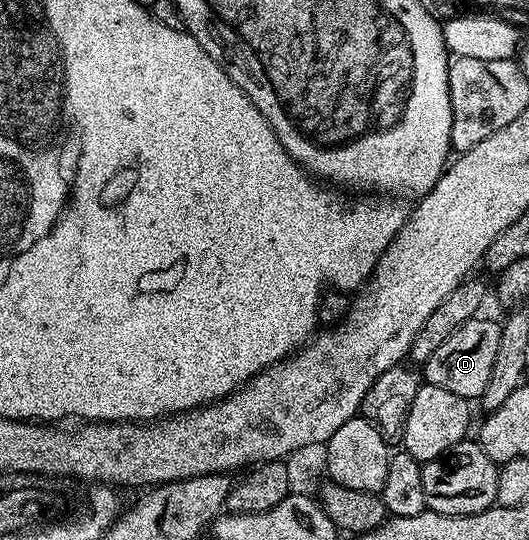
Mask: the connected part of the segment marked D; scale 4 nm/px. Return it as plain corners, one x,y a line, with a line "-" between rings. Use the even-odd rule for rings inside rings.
474,318
458,326
451,338
447,338
447,342
443,342
443,346
439,346
439,350
435,350
431,358
427,358
423,366
424,383
451,390
451,394
459,394
470,402
476,401
483,390
487,390
491,366
495,366
495,353
499,351
501,324
498,321
481,319

